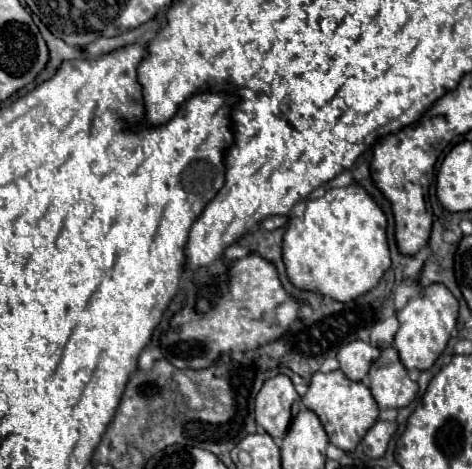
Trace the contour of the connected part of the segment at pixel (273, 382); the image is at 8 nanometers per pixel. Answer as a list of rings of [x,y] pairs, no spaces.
[[[286,375],[268,379],[256,397],[256,423],[274,439],[282,439],[292,419],[296,389]]]

